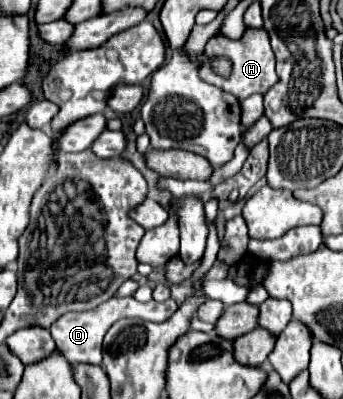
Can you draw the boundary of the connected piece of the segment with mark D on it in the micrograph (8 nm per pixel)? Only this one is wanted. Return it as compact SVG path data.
M111 297L109 301L101 303L97 309L91 311L81 311L81 313L65 313L61 315L49 329L51 329L51 337L57 345L57 351L63 353L63 357L71 363L101 363L101 341L103 335L107 333L107 329L123 319L123 317L132 317L137 319L147 319L147 321L165 321L173 315L175 301L167 299L165 303L157 303L157 301L149 301L149 303L139 303L133 297Z

